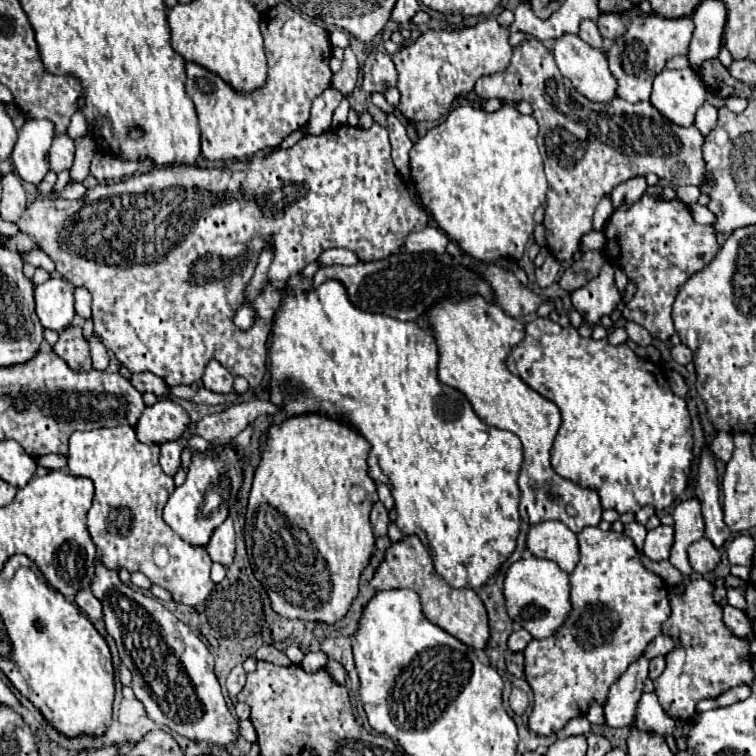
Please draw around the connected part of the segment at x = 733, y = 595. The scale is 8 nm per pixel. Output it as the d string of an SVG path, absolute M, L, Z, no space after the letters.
M729 589L727 597L729 597L729 603L731 603L733 607L745 611L745 593L743 593L743 589Z

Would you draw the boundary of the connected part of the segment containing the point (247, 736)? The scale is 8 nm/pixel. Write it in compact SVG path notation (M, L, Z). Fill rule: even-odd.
M239 719L239 733L249 743L257 741L257 733L255 733L255 729L253 729L253 725L251 725L249 719Z

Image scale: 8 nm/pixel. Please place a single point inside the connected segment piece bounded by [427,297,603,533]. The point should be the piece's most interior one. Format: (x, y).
(474, 337)

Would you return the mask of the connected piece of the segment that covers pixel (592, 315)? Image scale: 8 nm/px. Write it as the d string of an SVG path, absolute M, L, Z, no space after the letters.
M605 263L599 277L571 293L571 301L581 317L591 325L599 323L601 317L611 315L621 301L621 293L613 281L613 265Z

